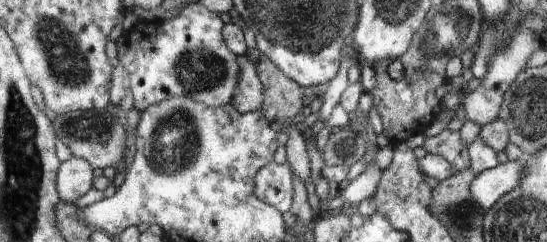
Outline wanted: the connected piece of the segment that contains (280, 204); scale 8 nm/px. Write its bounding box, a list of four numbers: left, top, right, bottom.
[256,163,293,212]

